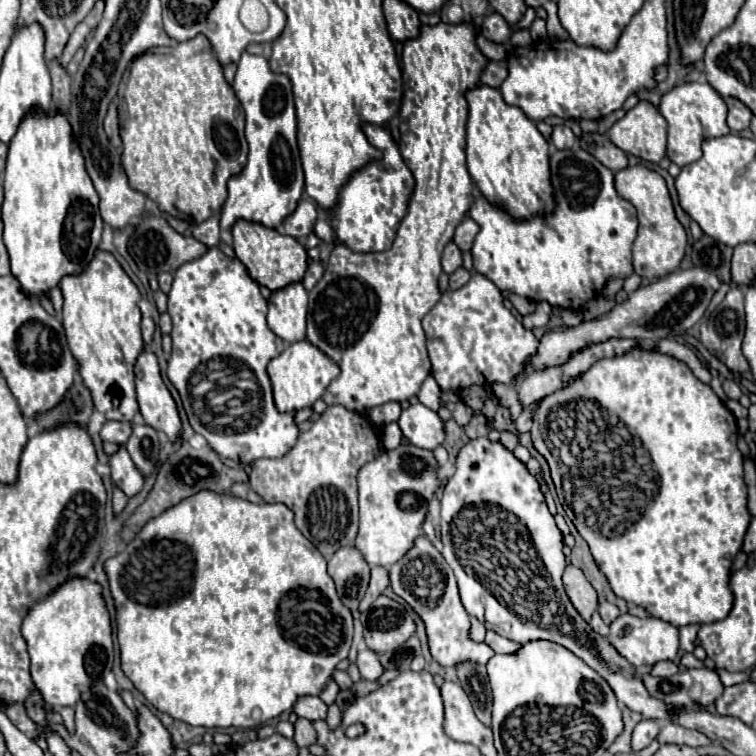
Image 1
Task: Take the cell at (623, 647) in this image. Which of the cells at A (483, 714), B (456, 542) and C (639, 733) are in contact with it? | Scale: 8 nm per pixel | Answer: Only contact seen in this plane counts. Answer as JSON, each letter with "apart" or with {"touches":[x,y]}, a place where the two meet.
{"A":"apart","B":{"touches":[620,654]},"C":"apart"}

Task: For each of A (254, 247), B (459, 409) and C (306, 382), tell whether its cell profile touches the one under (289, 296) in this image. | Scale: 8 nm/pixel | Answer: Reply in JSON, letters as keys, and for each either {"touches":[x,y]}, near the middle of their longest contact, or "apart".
{"A":{"touches":[286,285]},"B":"apart","C":{"touches":[296,342]}}

